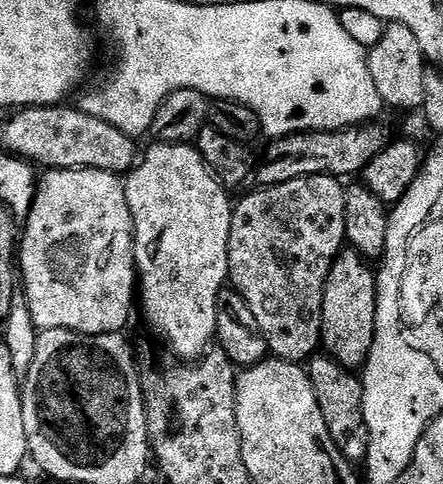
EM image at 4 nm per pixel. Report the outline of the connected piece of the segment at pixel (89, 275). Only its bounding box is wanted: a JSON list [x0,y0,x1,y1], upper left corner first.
[19,169,135,333]

